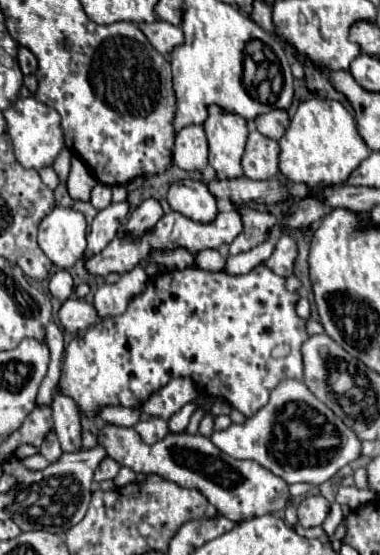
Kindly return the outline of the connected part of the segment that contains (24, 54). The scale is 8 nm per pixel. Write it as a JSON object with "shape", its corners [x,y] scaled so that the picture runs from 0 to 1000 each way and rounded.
{"shape":[[[50,85],[45,114],[50,114],[61,135],[92,135],[92,128],[97,128],[97,106],[92,106],[92,99],[71,85]]]}

